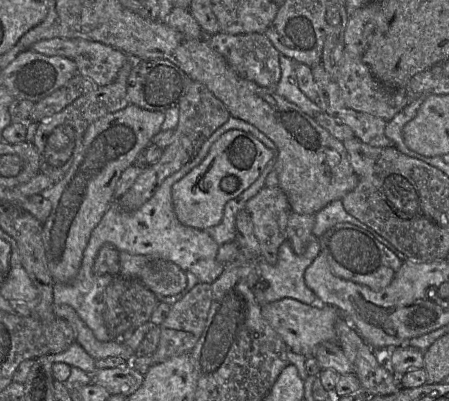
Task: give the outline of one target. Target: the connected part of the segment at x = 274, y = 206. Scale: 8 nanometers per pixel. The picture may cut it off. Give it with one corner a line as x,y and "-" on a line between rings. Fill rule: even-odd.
279,186
263,187
245,209
251,217
261,257
268,264
276,264
278,249
287,240
287,222
292,211
287,196

